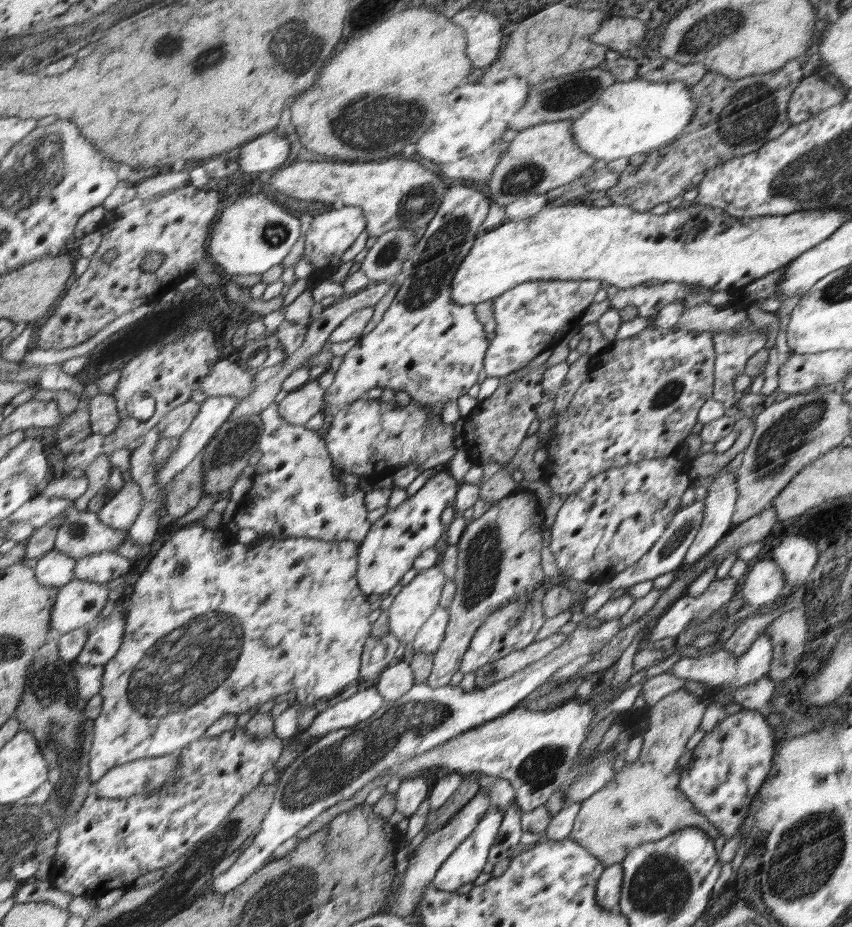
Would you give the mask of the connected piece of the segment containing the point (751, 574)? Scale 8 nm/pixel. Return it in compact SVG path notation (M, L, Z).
M760 556L753 560L750 564L750 570L740 582L742 583L740 594L747 605L761 608L776 603L785 596L785 573L768 557Z

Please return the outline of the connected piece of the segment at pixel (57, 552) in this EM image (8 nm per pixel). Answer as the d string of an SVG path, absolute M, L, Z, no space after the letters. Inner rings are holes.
M57 547L35 562L38 580L46 586L66 586L76 579L77 561Z

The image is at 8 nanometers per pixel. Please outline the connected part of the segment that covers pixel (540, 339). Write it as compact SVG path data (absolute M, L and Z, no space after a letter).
M530 280L517 284L510 291L492 300L492 310L497 324L496 336L490 340L485 358L488 378L506 377L523 369L530 360L556 344L558 332L570 332L574 322L594 300L602 280Z

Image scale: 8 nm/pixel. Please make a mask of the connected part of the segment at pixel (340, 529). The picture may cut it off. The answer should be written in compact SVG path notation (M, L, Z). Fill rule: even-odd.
M276 403L266 407L260 417L262 434L258 450L262 456L255 465L252 486L235 516L238 528L252 528L258 534L277 541L308 537L340 542L358 530L364 532L362 538L369 534L371 528L366 520L369 509L360 506L360 502L340 502L348 496L347 486L340 486L332 478L333 459L328 456L328 446L324 446L316 430L290 424L281 416Z

